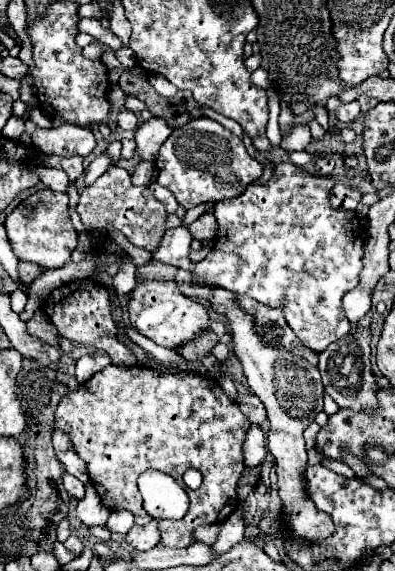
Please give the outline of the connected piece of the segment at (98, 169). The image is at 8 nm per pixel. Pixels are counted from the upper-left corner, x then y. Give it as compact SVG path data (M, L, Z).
M107 153L97 155L97 157L89 163L89 167L87 167L87 171L85 171L85 181L87 181L87 185L91 185L97 177L101 177L101 175L109 169L109 165L111 165L111 157L109 157Z

